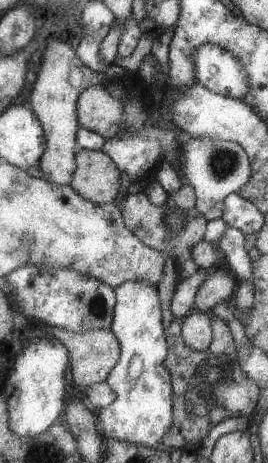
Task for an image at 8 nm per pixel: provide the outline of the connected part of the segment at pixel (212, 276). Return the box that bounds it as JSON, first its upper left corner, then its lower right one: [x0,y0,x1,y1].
[192,267,234,312]

